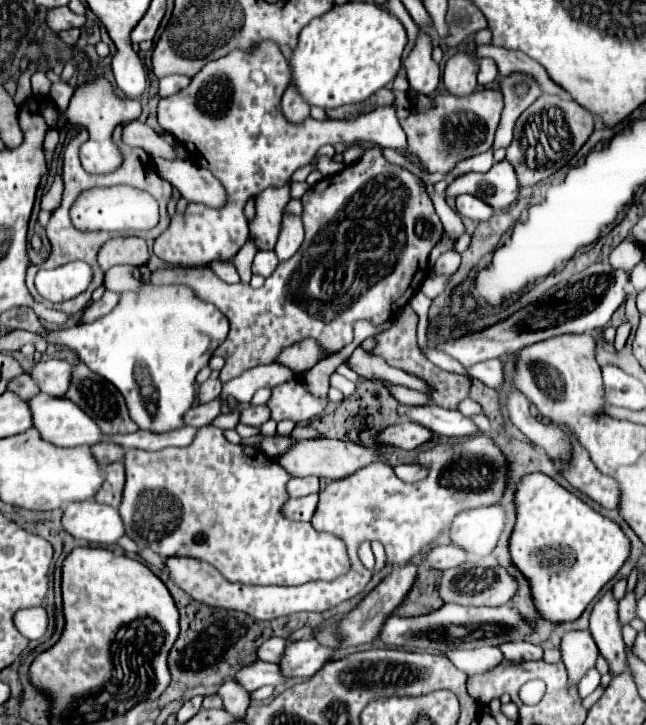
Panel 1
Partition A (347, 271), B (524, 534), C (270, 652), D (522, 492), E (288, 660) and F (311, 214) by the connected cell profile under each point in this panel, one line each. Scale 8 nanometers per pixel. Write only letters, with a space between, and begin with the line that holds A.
A F
B D
C
E

